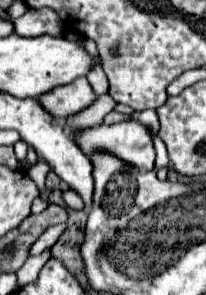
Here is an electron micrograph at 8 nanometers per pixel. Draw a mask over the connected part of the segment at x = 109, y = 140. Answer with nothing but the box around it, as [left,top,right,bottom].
[73,121,155,171]

